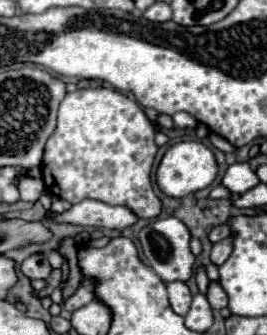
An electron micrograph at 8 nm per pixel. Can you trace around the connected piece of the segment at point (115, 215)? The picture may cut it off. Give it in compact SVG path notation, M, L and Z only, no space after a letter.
M85 199L81 203L71 205L69 211L53 213L45 219L53 223L71 223L71 225L91 225L91 227L107 227L107 229L125 229L137 221L137 217L127 207L113 207L95 199Z

